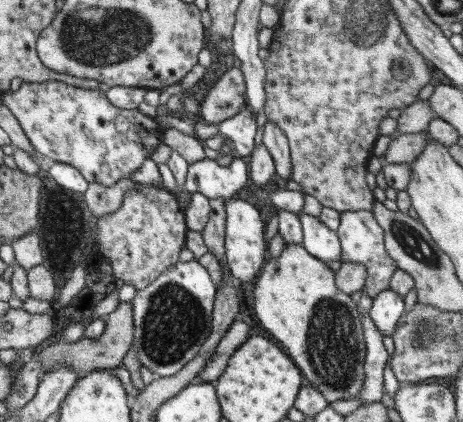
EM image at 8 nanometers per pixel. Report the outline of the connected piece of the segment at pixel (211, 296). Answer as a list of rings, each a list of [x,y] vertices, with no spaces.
[[[197,259],[170,265],[132,299],[134,343],[139,361],[156,377],[174,376],[209,337],[217,285]]]

